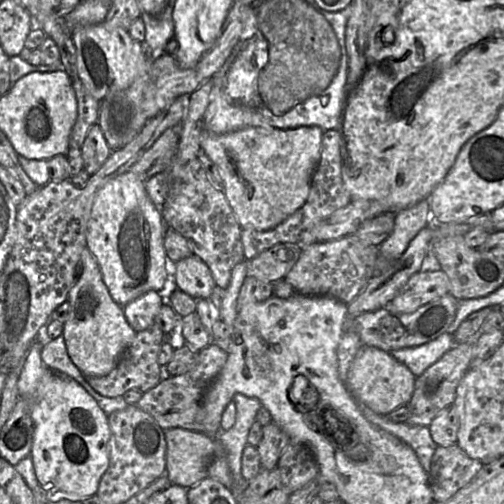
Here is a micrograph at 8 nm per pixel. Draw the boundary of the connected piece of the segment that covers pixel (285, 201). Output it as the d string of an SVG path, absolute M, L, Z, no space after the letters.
M316 126L293 129L247 127L225 134L214 134L203 129L200 147L218 167L224 183L225 196L242 228L270 230L305 203L320 160L323 133Z

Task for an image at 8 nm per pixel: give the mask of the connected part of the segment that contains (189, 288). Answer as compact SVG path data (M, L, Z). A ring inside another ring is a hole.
M195 254L170 266L177 287L194 299L209 297L216 287L209 267Z

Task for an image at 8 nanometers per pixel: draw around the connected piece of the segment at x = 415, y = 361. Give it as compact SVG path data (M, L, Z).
M446 332L421 346L393 351L395 359L403 363L417 378L428 367L440 360L454 346L453 335Z

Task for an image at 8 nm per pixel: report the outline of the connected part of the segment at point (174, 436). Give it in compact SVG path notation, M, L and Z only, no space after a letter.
M183 428L165 429L165 473L172 484L190 488L208 477L214 439Z

